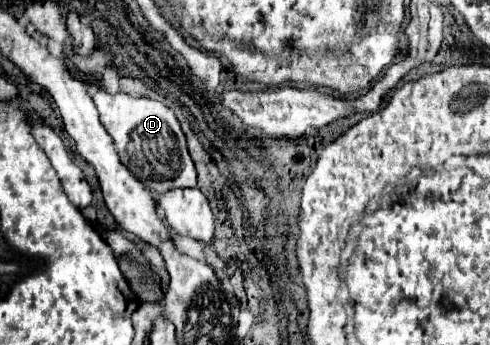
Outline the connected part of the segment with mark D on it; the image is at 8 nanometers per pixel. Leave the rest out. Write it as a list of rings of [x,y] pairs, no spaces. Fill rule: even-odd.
[[[98,88],[94,94],[94,104],[100,112],[100,122],[106,132],[112,136],[120,162],[130,170],[130,174],[142,182],[150,192],[164,194],[176,188],[194,188],[196,168],[188,154],[186,136],[180,128],[174,112],[162,102],[130,96],[124,92],[110,94],[104,88]]]

